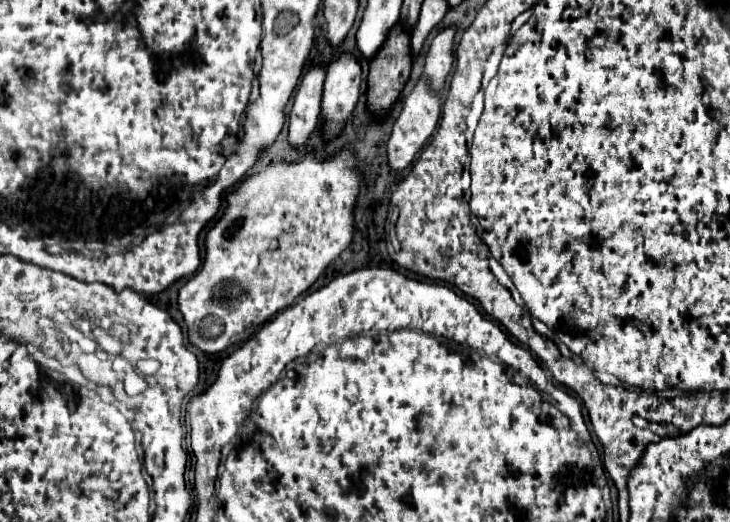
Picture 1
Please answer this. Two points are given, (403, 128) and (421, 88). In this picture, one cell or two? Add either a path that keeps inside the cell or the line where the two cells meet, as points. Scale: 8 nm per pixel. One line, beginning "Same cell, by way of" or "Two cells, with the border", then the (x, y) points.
Same cell, by way of (417, 108)

